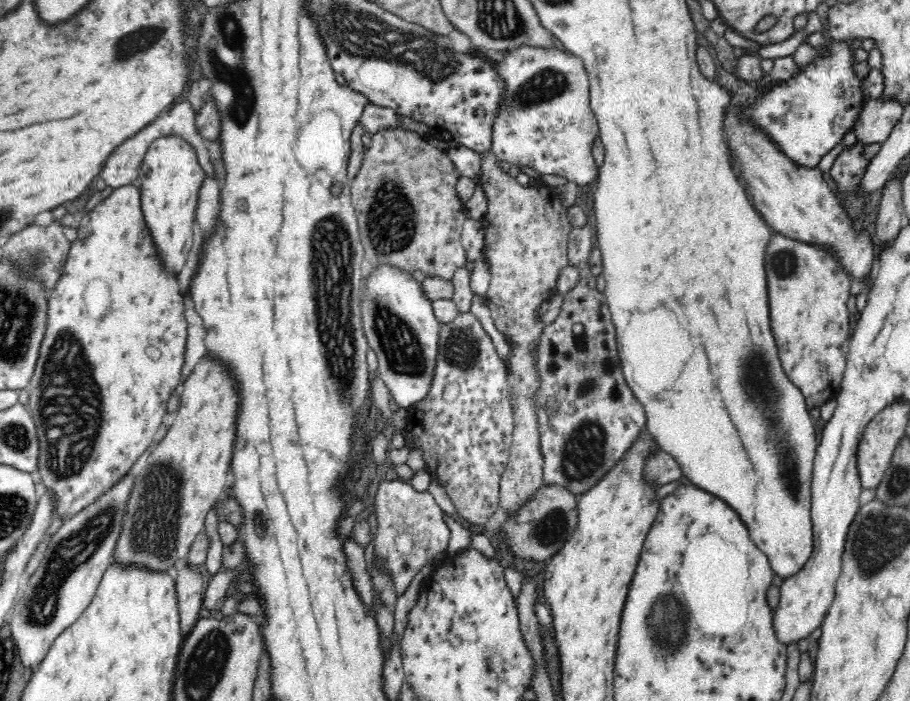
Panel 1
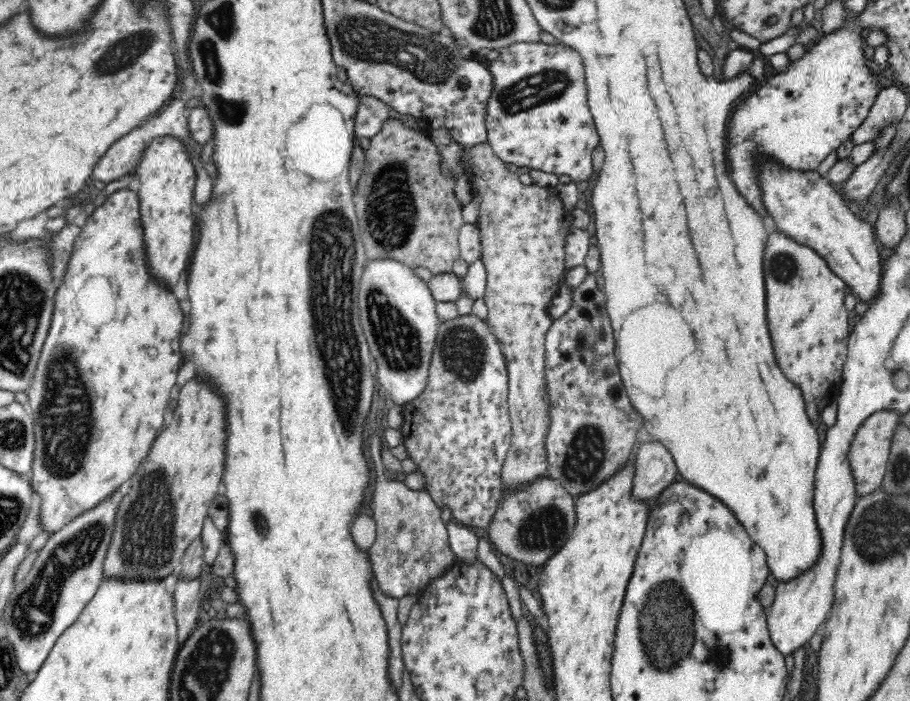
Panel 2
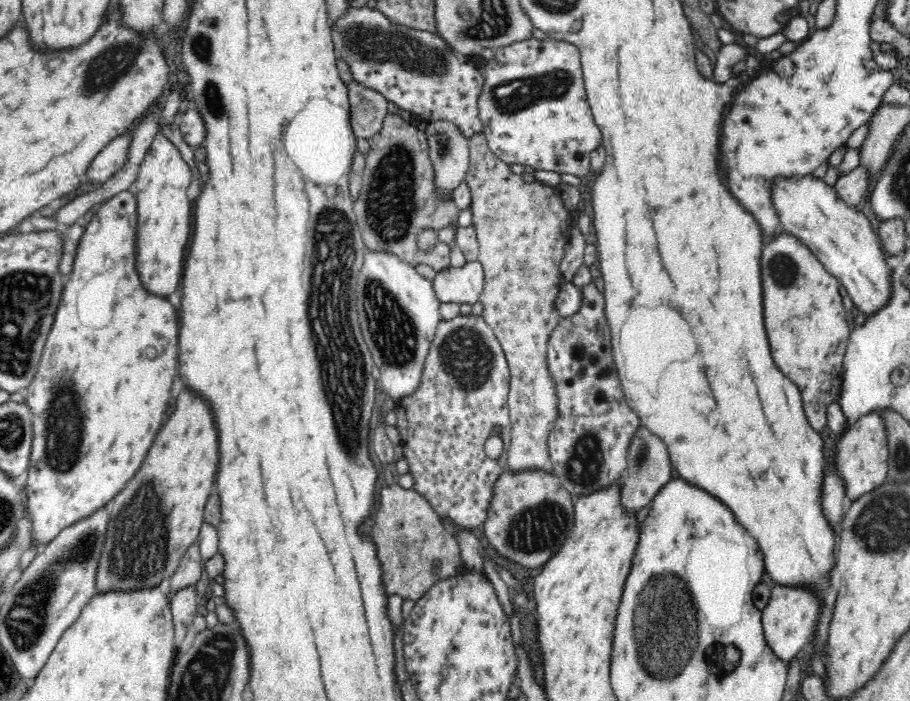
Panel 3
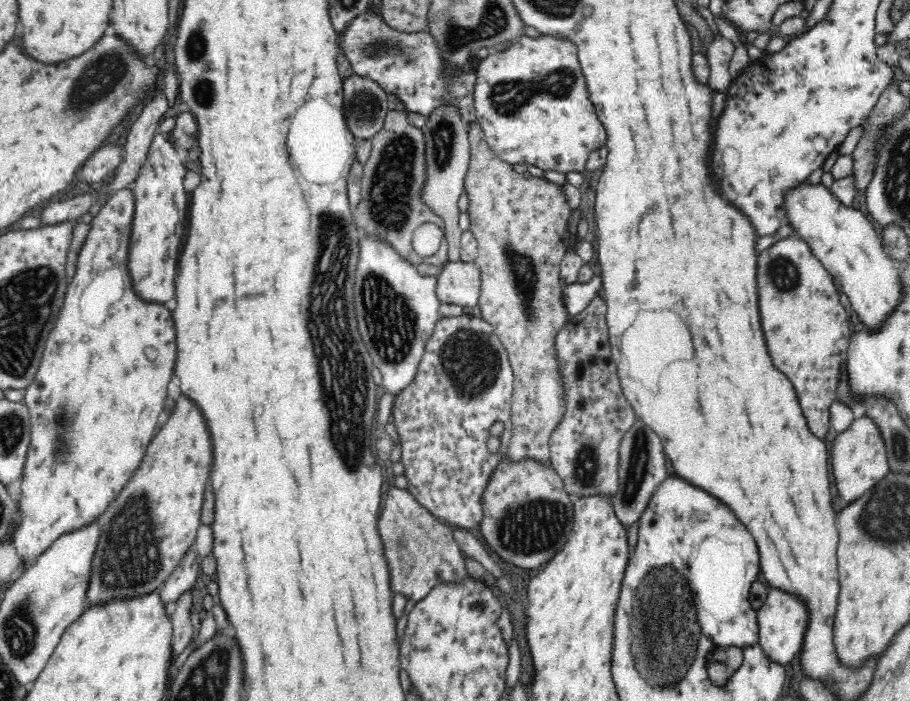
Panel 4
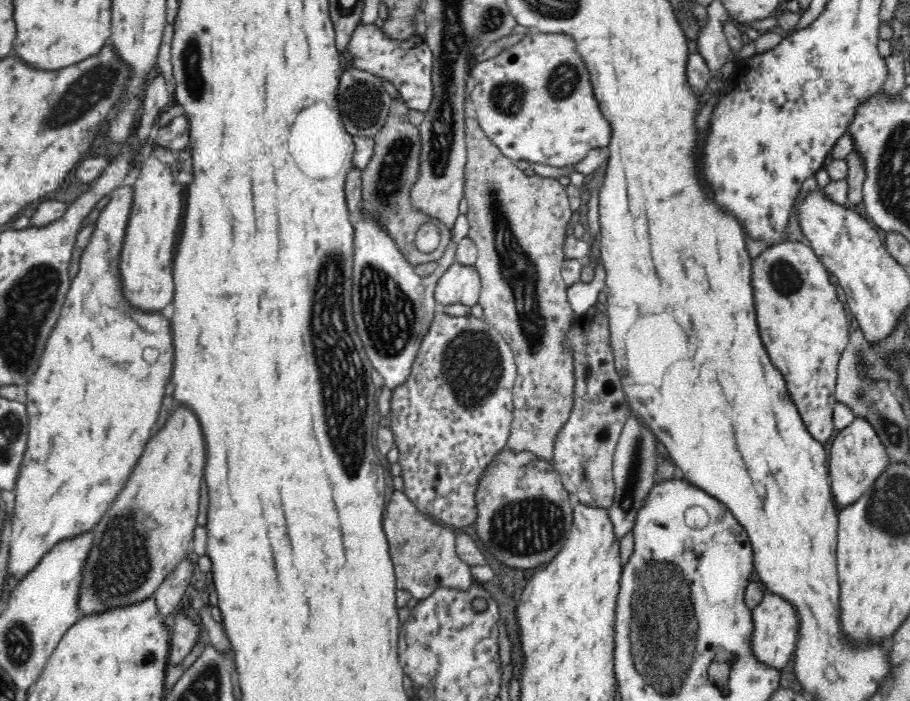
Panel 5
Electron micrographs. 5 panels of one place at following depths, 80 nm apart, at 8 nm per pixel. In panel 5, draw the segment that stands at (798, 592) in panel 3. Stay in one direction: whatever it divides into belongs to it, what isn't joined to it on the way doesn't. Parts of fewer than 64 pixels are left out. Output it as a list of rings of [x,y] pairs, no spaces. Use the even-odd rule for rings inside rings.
[[[769,593],[762,596],[761,602],[751,612],[753,619],[750,651],[758,663],[780,671],[790,662],[798,640],[798,618],[795,609],[780,595]]]

